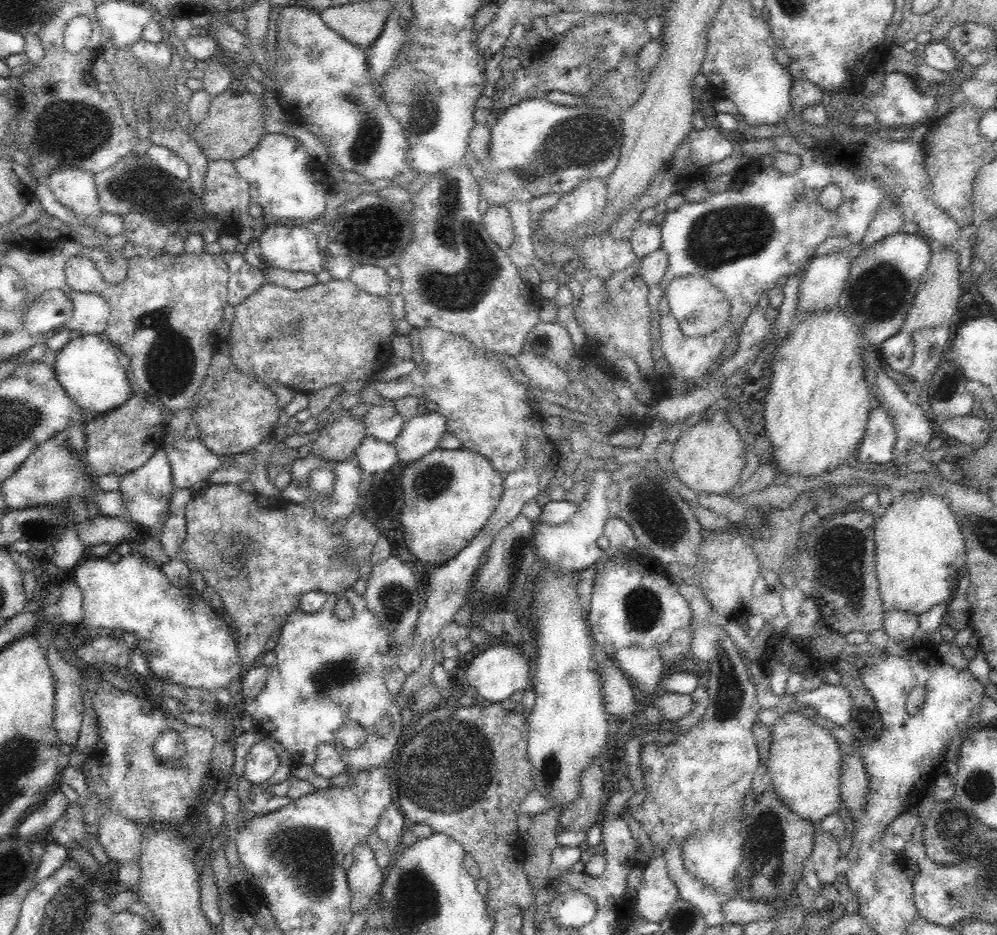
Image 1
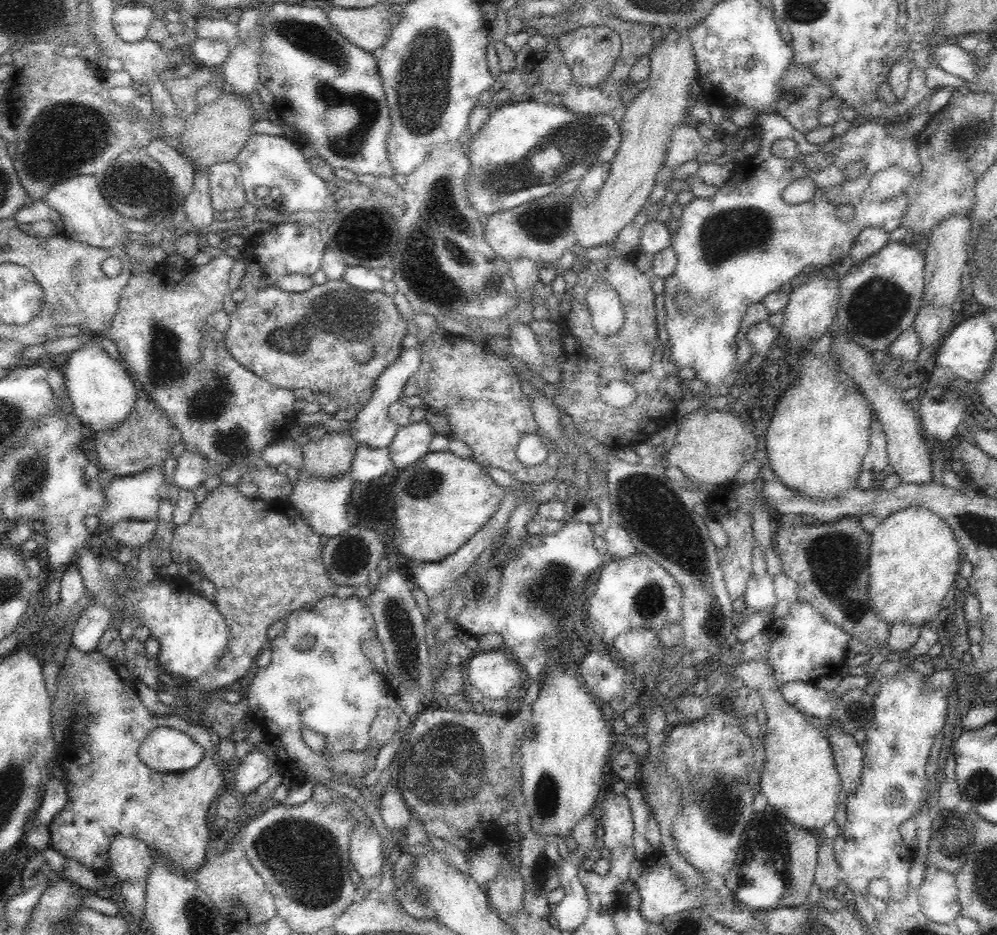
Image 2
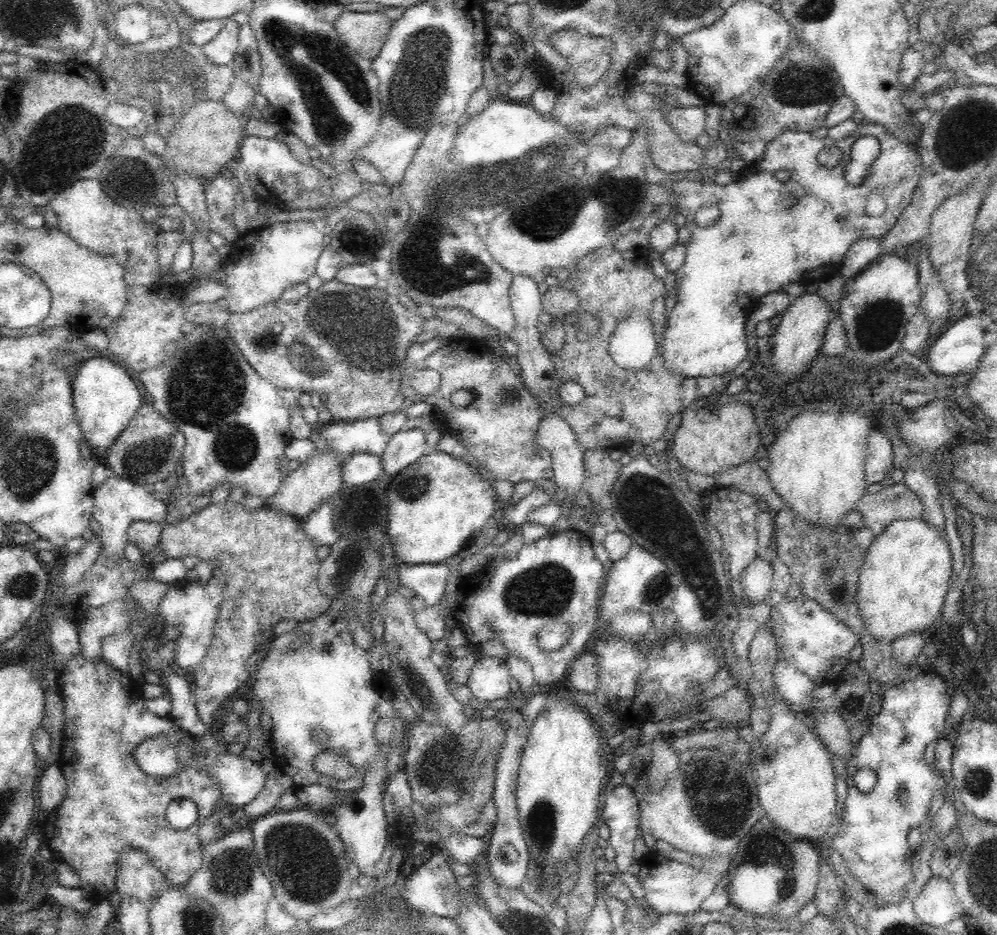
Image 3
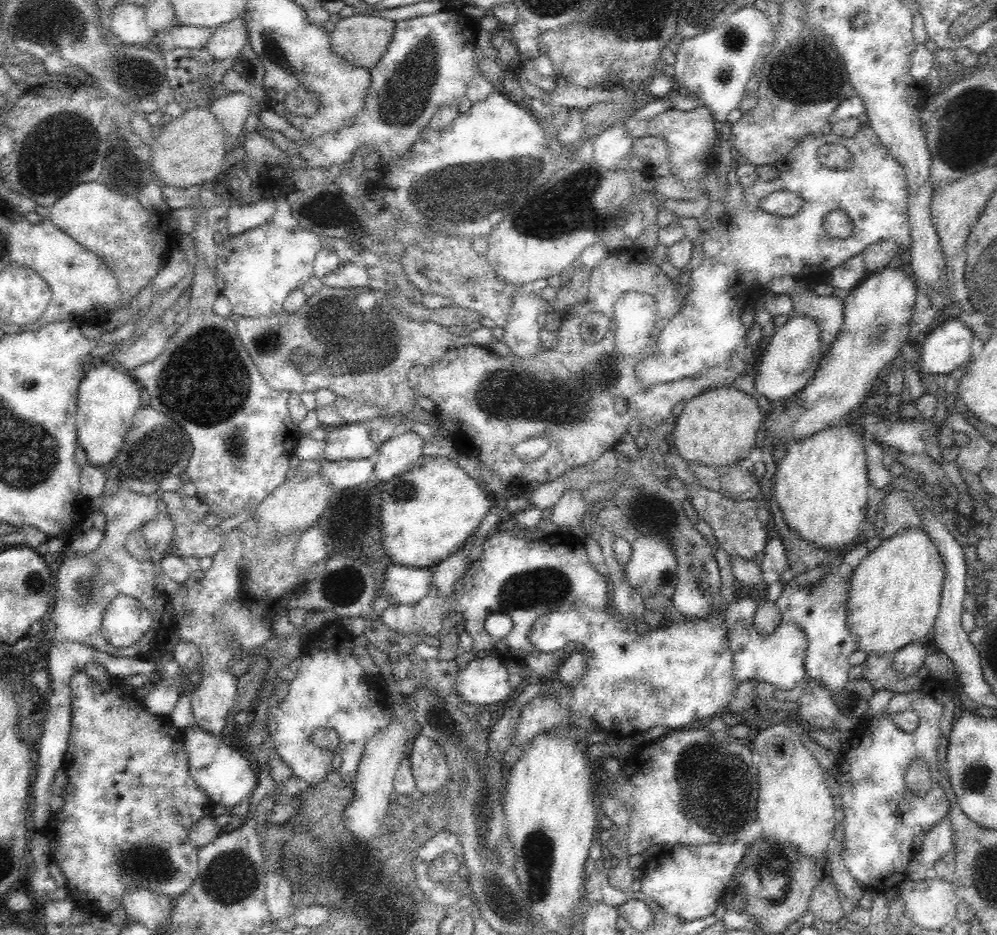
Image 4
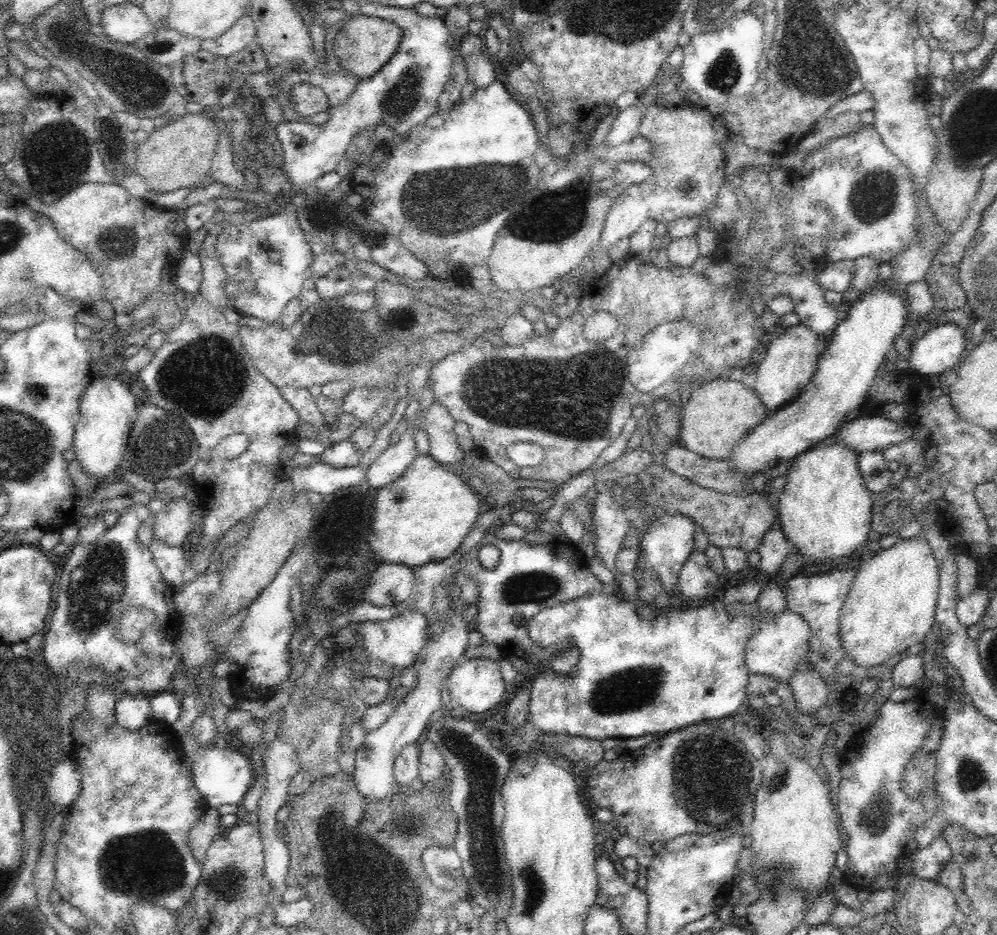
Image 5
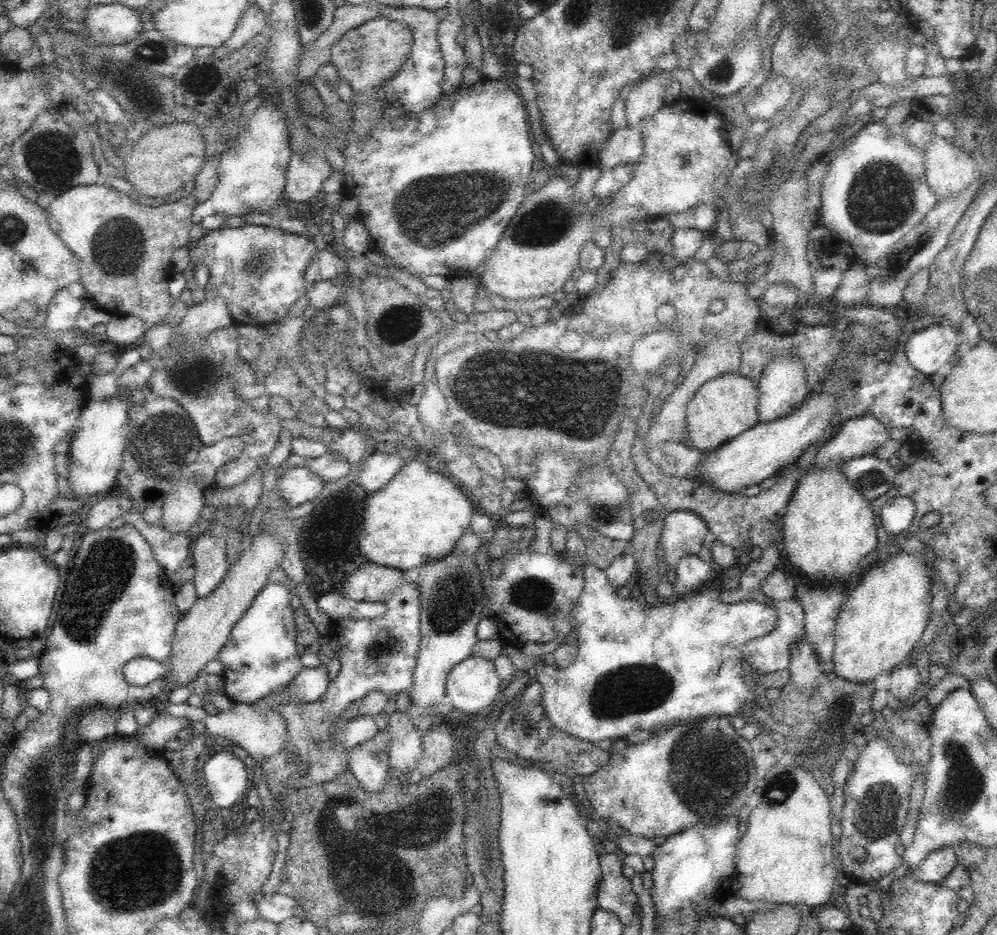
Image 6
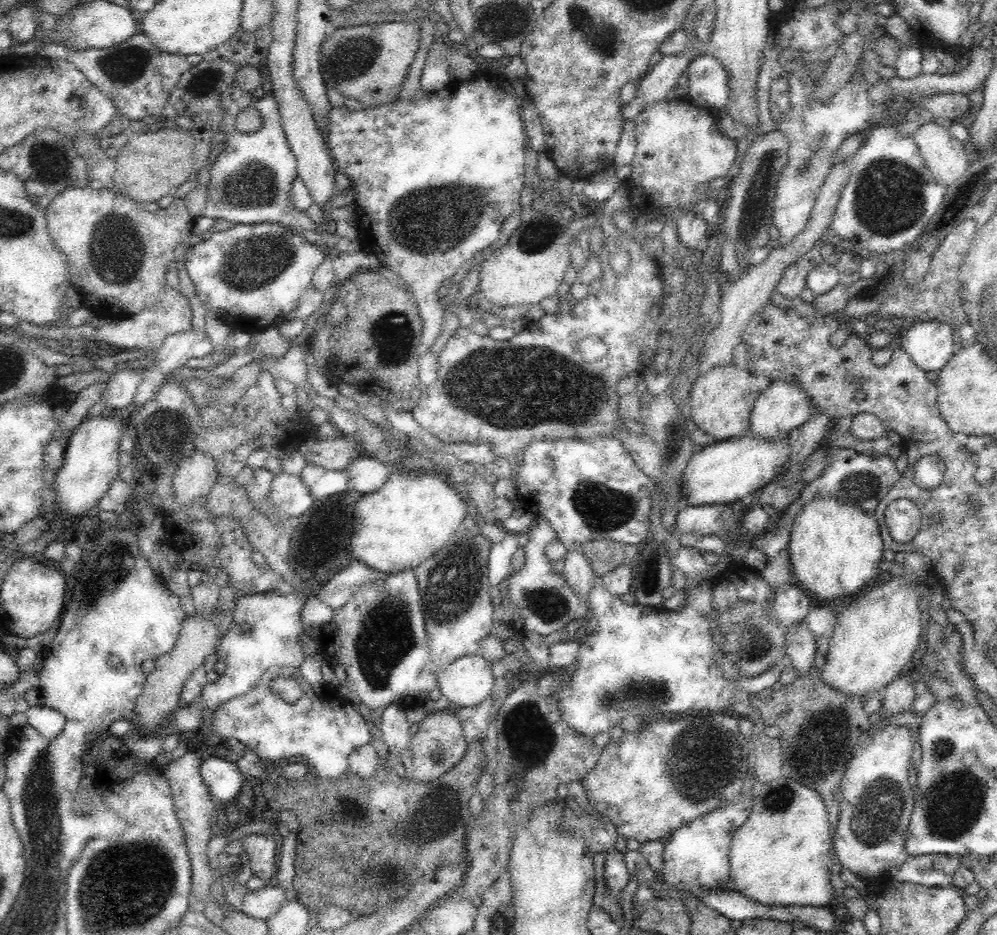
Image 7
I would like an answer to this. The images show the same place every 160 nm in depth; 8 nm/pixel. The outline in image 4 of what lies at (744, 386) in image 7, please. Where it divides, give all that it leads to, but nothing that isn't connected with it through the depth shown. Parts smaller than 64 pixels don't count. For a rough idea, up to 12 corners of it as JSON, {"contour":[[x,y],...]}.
{"contour":[[716,387],[674,418],[678,456],[726,466],[761,435],[751,395]]}

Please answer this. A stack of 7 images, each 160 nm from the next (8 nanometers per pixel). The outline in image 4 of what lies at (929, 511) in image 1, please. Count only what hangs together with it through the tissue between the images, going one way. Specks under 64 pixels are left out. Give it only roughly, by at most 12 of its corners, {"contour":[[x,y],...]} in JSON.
{"contour":[[923,529],[869,551],[849,578],[859,650],[910,676],[934,628],[943,558]]}

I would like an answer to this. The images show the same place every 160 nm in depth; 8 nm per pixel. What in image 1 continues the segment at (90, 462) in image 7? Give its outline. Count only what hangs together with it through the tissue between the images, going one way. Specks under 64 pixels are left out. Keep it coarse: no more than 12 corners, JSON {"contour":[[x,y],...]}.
{"contour":[[104,333],[72,339],[53,369],[88,418],[131,382]]}

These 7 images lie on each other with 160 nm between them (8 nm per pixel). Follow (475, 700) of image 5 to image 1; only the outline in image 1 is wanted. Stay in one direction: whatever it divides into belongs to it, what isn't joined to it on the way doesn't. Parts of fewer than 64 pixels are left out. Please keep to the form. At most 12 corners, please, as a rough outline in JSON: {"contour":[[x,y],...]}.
{"contour":[[514,646],[472,659],[462,686],[487,703],[527,687],[528,662]]}

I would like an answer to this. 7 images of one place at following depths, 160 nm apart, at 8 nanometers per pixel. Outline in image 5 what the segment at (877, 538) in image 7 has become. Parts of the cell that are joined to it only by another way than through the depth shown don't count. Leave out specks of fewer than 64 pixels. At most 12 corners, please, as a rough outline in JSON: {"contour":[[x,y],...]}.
{"contour":[[835,440],[790,461],[777,515],[810,563],[870,545],[877,493]]}

